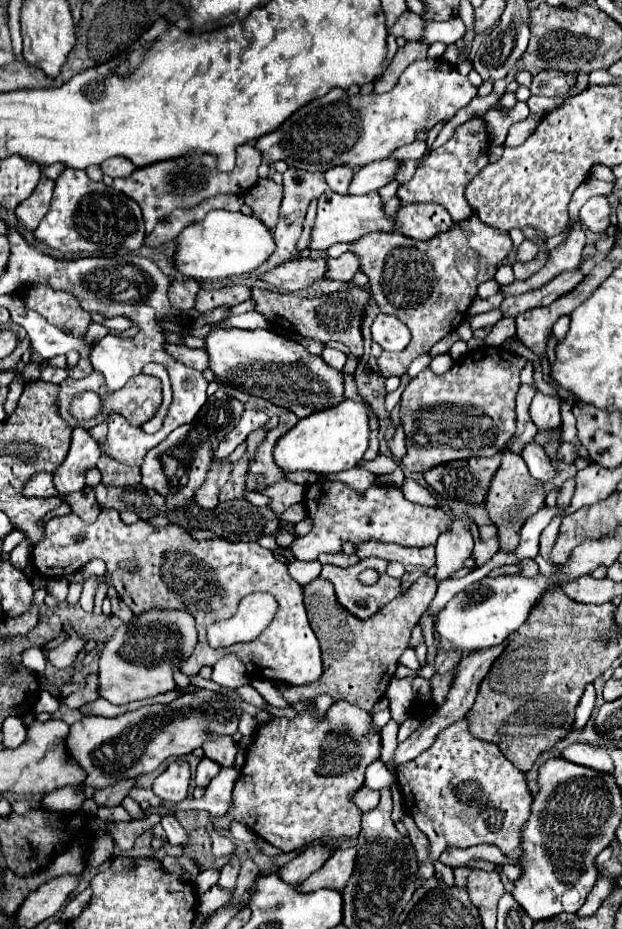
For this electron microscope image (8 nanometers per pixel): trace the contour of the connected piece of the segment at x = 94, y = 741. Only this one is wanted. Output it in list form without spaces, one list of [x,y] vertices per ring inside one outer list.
[[[199,689],[197,693],[181,695],[179,699],[175,699],[169,705],[161,705],[161,703],[159,705],[147,705],[147,707],[141,707],[137,711],[129,711],[129,713],[119,715],[119,717],[113,717],[113,719],[83,717],[81,721],[71,725],[71,733],[67,737],[67,743],[69,743],[67,747],[69,747],[69,753],[73,755],[73,759],[77,759],[79,765],[87,773],[85,787],[105,789],[105,787],[109,787],[109,785],[113,785],[121,779],[135,779],[135,777],[149,775],[169,757],[191,755],[211,735],[219,735],[219,737],[233,735],[237,731],[237,723],[239,723],[241,715],[243,715],[241,703],[243,701],[239,697]]]

